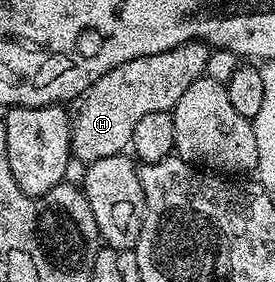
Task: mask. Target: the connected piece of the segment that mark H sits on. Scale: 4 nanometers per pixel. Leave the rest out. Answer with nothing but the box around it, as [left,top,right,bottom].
[70,41,211,165]

